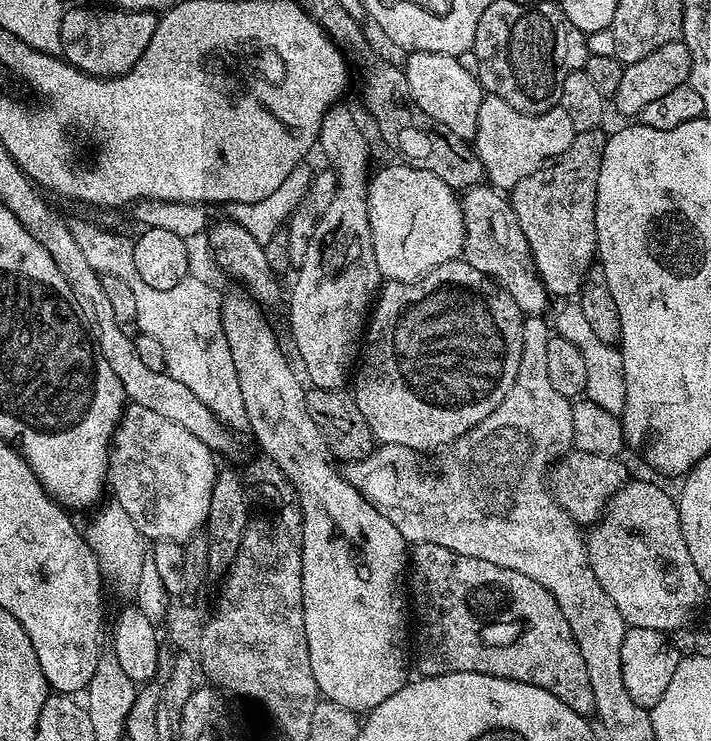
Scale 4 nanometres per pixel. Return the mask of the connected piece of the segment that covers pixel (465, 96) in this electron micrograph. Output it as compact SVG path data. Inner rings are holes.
M414 52L407 59L408 61L403 61L402 67L412 103L418 105L431 118L433 124L446 126L446 130L453 132L460 140L471 141L476 134L480 103L485 98L482 85L473 69L463 68L457 57L433 52Z

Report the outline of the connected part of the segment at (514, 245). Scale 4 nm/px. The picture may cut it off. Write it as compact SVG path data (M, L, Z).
M484 182L463 193L460 200L460 210L464 215L463 259L470 266L474 266L474 270L505 288L521 312L543 315L550 303L550 297L539 282L536 265L532 263L532 252L528 249L528 243L515 216L512 215L511 203L500 196L503 195L497 189Z

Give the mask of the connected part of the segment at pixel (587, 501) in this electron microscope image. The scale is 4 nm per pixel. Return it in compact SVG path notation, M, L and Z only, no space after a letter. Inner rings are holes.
M569 450L550 469L552 497L577 524L591 526L597 523L603 517L612 495L629 479L630 473L622 461L620 456Z

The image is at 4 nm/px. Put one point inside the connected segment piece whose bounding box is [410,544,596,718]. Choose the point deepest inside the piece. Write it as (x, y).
(445, 641)

